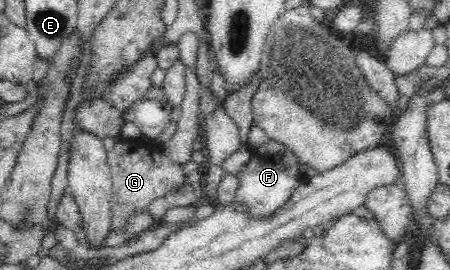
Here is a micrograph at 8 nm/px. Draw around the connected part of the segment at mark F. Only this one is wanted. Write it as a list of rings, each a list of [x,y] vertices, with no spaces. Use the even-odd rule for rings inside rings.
[[[268,139],[263,145],[251,149],[249,161],[237,172],[239,189],[234,201],[245,204],[251,216],[265,217],[275,213],[305,179],[299,171],[299,159],[282,143]]]

